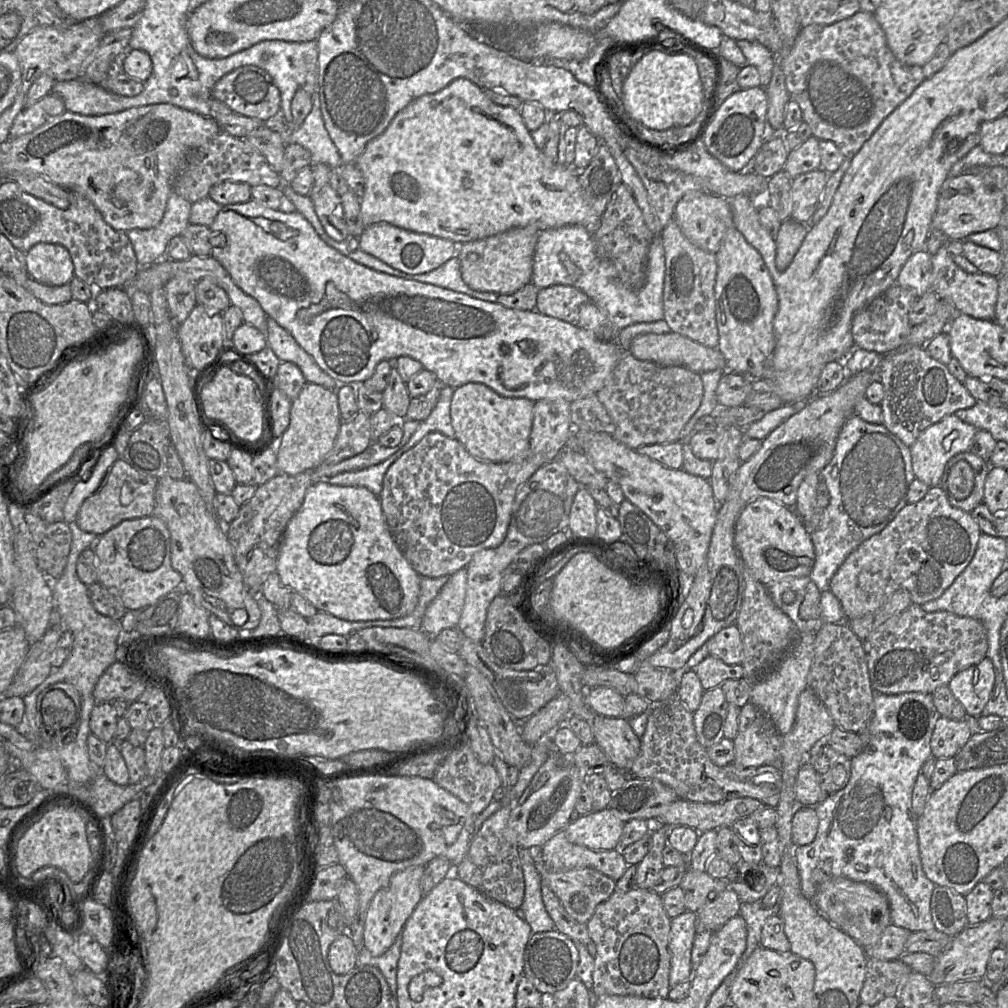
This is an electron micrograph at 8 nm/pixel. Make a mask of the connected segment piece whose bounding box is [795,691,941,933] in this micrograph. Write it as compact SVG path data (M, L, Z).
M873 691L873 699L874 714L867 728L867 732L864 733L864 748L858 755L851 758L851 773L848 783L843 789L827 796L823 802L814 807L819 818L817 835L812 843L795 847L795 863L800 878L801 892L805 898L812 902L819 886L830 879L844 877L852 881L867 883L880 890L887 897L891 924L905 928L911 933L933 930L935 926L932 920L930 903L932 892L936 885L927 878L923 871L917 836L917 816L912 809L912 792L924 762L932 756L930 740L936 722L941 716L935 708L930 694L908 692L897 695L886 695Z

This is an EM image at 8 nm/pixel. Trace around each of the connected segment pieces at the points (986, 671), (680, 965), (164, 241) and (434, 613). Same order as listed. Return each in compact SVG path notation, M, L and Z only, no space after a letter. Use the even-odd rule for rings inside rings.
M985 657L977 665L970 666L952 677L947 685L954 697L963 705L967 717L975 721L982 715L982 711L989 701L990 695L994 688L995 671L991 660Z
M685 911L671 920L669 934L669 952L671 965L669 986L691 980L691 952L696 935L697 912Z
M173 191L167 200L162 221L156 227L150 229L135 228L126 232L127 237L133 246L137 263L140 267L147 267L154 264L158 258L163 258L166 255L166 249L170 240L175 236L181 235L189 226L191 206L192 203Z
M466 567L450 575L423 616L421 629L428 636L436 637L444 629L457 628L464 606L466 586Z

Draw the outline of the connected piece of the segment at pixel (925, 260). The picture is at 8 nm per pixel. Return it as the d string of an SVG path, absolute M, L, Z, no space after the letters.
M922 249L913 253L901 268L896 283L901 287L910 289L917 295L917 297L920 297L924 293L931 291L932 255L926 249Z

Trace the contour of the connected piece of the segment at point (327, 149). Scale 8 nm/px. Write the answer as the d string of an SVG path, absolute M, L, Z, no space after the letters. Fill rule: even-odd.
M317 80L316 89L311 95L312 108L310 113L299 127L285 135L285 143L299 144L307 149L311 154L312 166L321 163L331 169L339 169L344 163L324 126L318 92Z

